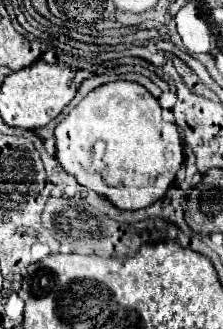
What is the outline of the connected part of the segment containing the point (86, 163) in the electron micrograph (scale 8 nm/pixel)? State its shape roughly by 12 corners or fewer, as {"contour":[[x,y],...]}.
{"contour":[[134,81],[56,125],[60,165],[120,209],[164,197],[176,123]]}

